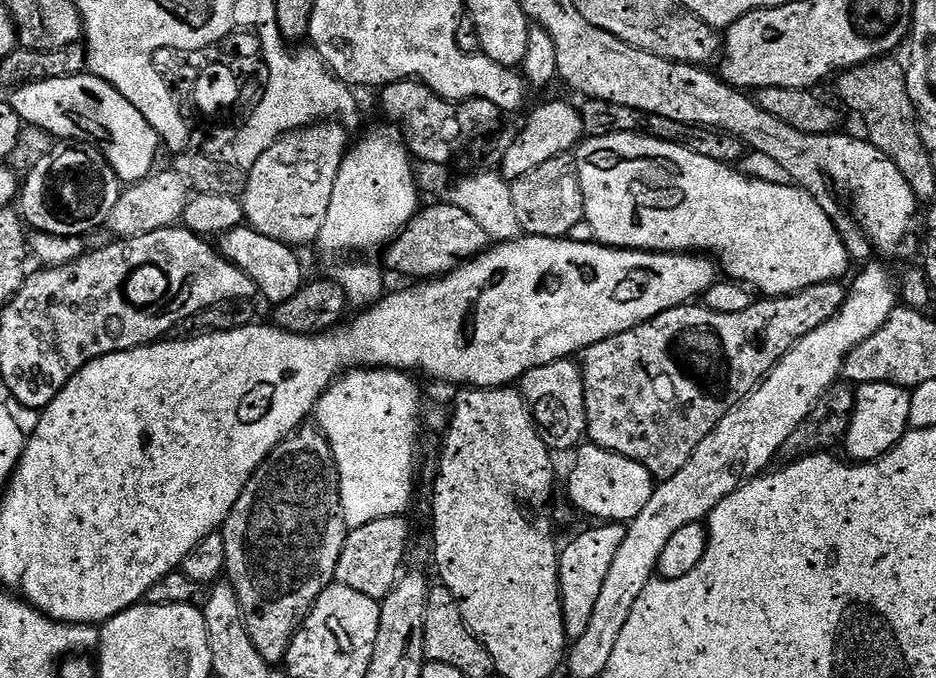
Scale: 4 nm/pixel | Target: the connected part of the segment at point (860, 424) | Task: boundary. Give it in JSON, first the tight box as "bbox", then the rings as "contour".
{"bbox":[842,382,912,464],"contour":[[[887,382],[859,385],[855,393],[854,415],[850,422],[850,430],[844,435],[842,448],[843,451],[848,451],[846,456],[849,461],[869,464],[871,460],[885,456],[909,432],[912,393],[902,385],[892,385]]]}

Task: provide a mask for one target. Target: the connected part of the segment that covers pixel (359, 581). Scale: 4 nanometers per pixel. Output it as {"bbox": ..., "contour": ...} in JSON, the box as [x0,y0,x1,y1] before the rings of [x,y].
{"bbox":[335,516,408,600],"contour":[[[391,516],[378,518],[374,522],[366,522],[366,526],[351,529],[338,558],[335,583],[350,586],[350,590],[358,590],[358,594],[366,594],[375,600],[384,600],[390,590],[394,590],[396,581],[402,575],[400,563],[408,552],[406,521],[404,516]]]}

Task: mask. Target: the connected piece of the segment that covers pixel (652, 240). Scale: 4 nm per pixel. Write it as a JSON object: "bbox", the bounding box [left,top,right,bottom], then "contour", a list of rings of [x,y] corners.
{"bbox":[574,132,850,298],"contour":[[[638,132],[594,136],[585,139],[575,149],[574,159],[580,185],[582,186],[584,219],[587,220],[590,226],[594,226],[596,240],[607,247],[623,248],[633,252],[711,254],[718,261],[719,267],[727,279],[738,280],[741,284],[748,285],[749,288],[755,290],[764,298],[794,296],[796,293],[806,290],[810,286],[818,286],[822,282],[830,282],[831,280],[840,282],[845,279],[844,275],[846,275],[845,277],[849,275],[848,264],[850,265],[850,257],[848,248],[842,242],[842,238],[838,234],[834,222],[826,214],[826,210],[822,210],[822,206],[818,206],[818,202],[810,193],[791,182],[787,184],[762,182],[761,180],[754,179],[752,176],[744,175],[743,172],[737,170],[733,165],[723,164],[714,158],[706,158],[702,154],[694,154],[694,150],[684,148],[681,144],[662,142],[658,138],[646,136]]]}

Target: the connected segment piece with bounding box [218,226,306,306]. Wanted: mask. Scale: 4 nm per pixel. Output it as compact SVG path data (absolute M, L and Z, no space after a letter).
M241 226L230 230L224 236L219 237L218 251L225 256L230 263L238 266L250 282L254 282L257 293L265 296L272 306L286 302L286 298L294 298L298 290L306 283L304 268L300 260L295 256L289 245L278 242L274 238L266 238L266 234L258 234L258 230Z

